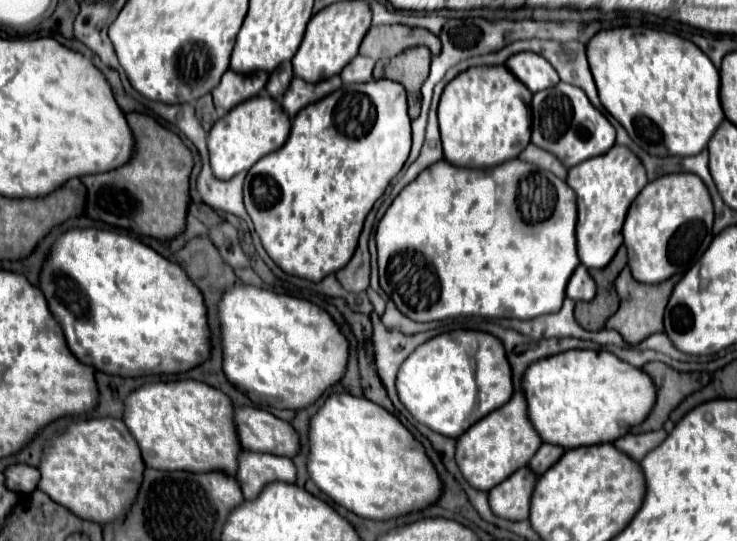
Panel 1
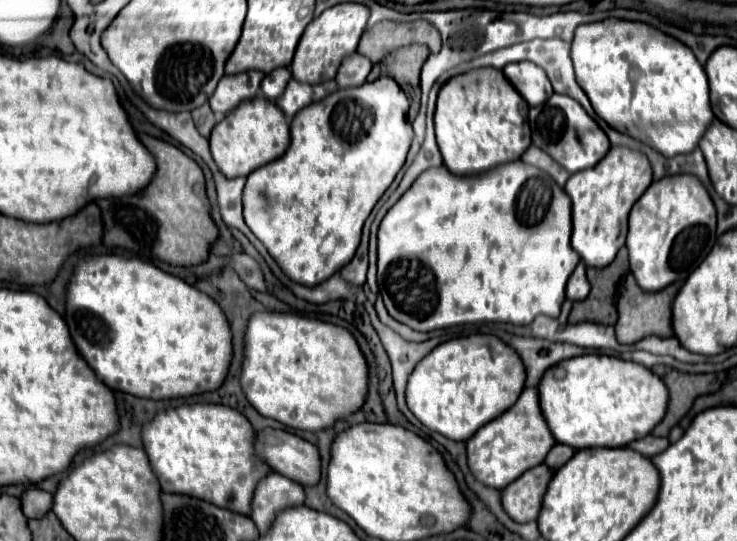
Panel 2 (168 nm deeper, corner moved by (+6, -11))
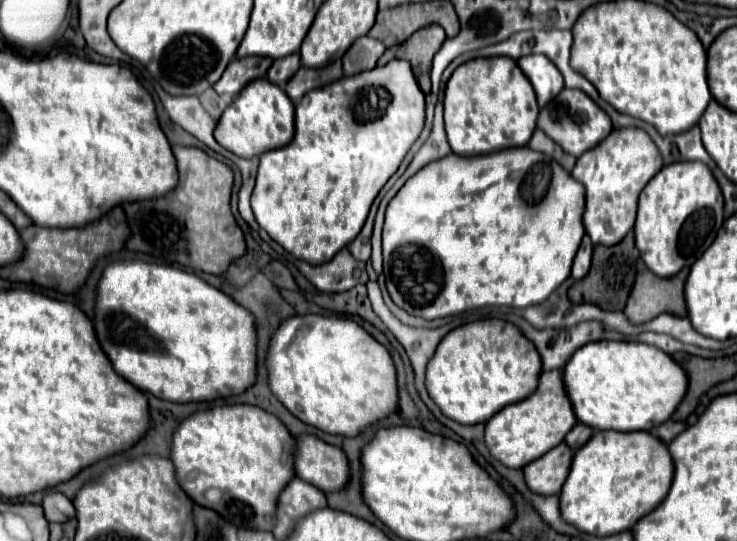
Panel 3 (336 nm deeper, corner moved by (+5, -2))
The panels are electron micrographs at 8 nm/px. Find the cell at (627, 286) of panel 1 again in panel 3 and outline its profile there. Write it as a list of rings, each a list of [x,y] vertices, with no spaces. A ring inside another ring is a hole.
[[[647,267],[639,269],[633,291],[629,295],[625,315],[631,323],[645,323],[655,319],[659,313],[673,313],[679,317],[687,315],[687,305],[683,299],[685,279],[689,267],[671,279],[653,275]]]

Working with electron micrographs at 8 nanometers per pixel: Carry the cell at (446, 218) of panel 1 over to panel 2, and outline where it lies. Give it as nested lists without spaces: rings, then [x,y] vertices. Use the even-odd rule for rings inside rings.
[[[522,160],[502,164],[490,172],[478,174],[478,176],[454,176],[444,166],[442,168],[430,168],[430,172],[422,172],[418,180],[404,192],[404,196],[388,210],[384,216],[380,230],[378,230],[378,288],[380,296],[384,298],[388,314],[418,330],[418,332],[432,332],[438,328],[458,326],[458,324],[476,324],[476,322],[508,322],[516,326],[530,324],[536,316],[544,314],[550,318],[560,316],[560,306],[564,302],[564,288],[568,282],[568,276],[578,266],[580,258],[571,246],[572,235],[572,204],[566,192],[542,170],[532,168],[524,164]]]

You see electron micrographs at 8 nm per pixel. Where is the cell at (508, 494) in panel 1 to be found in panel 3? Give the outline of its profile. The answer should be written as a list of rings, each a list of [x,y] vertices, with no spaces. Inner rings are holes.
[[[561,443],[543,457],[525,465],[523,471],[529,489],[543,495],[559,493],[569,475],[571,461],[573,461],[571,447],[567,447],[567,443]]]

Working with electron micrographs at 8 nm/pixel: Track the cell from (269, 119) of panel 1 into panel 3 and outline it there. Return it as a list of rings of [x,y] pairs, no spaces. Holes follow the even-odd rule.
[[[255,79],[225,109],[215,127],[215,139],[221,143],[221,147],[233,151],[239,157],[255,157],[265,151],[279,149],[293,139],[295,131],[293,115],[295,107],[281,87],[269,83],[267,79]]]

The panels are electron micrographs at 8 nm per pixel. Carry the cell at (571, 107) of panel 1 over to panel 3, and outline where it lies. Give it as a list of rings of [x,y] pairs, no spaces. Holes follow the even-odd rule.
[[[563,89],[547,107],[543,107],[539,113],[537,127],[543,129],[545,135],[549,135],[555,143],[559,143],[563,151],[575,157],[595,147],[599,141],[603,141],[613,131],[609,115],[587,93],[579,89]]]

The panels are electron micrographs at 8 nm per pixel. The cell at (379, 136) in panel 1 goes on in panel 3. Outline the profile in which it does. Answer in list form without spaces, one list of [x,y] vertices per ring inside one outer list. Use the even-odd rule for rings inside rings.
[[[393,59],[383,67],[341,77],[321,89],[309,91],[295,107],[295,137],[289,145],[261,155],[251,207],[257,223],[297,259],[311,265],[327,263],[337,251],[359,235],[373,199],[399,169],[409,147],[425,125],[425,95],[405,59]]]

